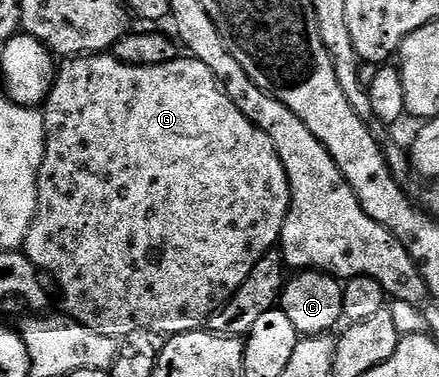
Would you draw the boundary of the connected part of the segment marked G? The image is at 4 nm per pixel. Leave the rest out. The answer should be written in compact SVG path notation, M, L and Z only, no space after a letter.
M113 54L63 59L54 83L50 85L50 95L44 101L42 117L46 123L44 162L38 175L38 205L28 230L24 255L33 267L45 275L47 272L58 283L62 304L66 307L65 315L88 326L88 330L124 338L136 330L172 337L179 332L201 329L219 308L233 298L236 290L244 286L248 274L256 270L256 262L260 262L264 254L275 251L281 241L282 227L290 209L290 187L284 162L280 162L280 154L276 154L276 146L272 146L272 138L236 110L236 102L224 94L220 82L216 82L212 70L208 70L204 62L179 58L160 66L132 66L120 62Z

